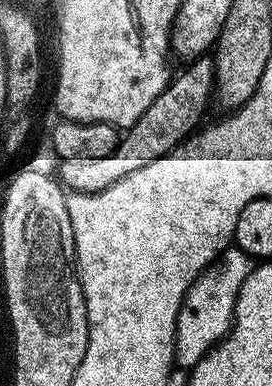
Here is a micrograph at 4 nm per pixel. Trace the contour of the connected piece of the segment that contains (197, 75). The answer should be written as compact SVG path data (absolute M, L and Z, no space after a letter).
M213 57L196 58L183 66L186 67L179 74L177 71L171 77L164 92L160 92L160 96L152 100L152 105L144 111L144 116L140 116L140 120L136 120L136 124L129 126L119 137L118 147L108 152L108 156L64 158L57 163L59 166L56 177L67 191L84 192L86 195L100 192L116 184L116 180L124 180L128 172L135 173L139 168L144 168L144 164L151 165L152 160L160 160L167 154L175 153L203 125L202 116L206 112L206 105L211 105L214 93Z

